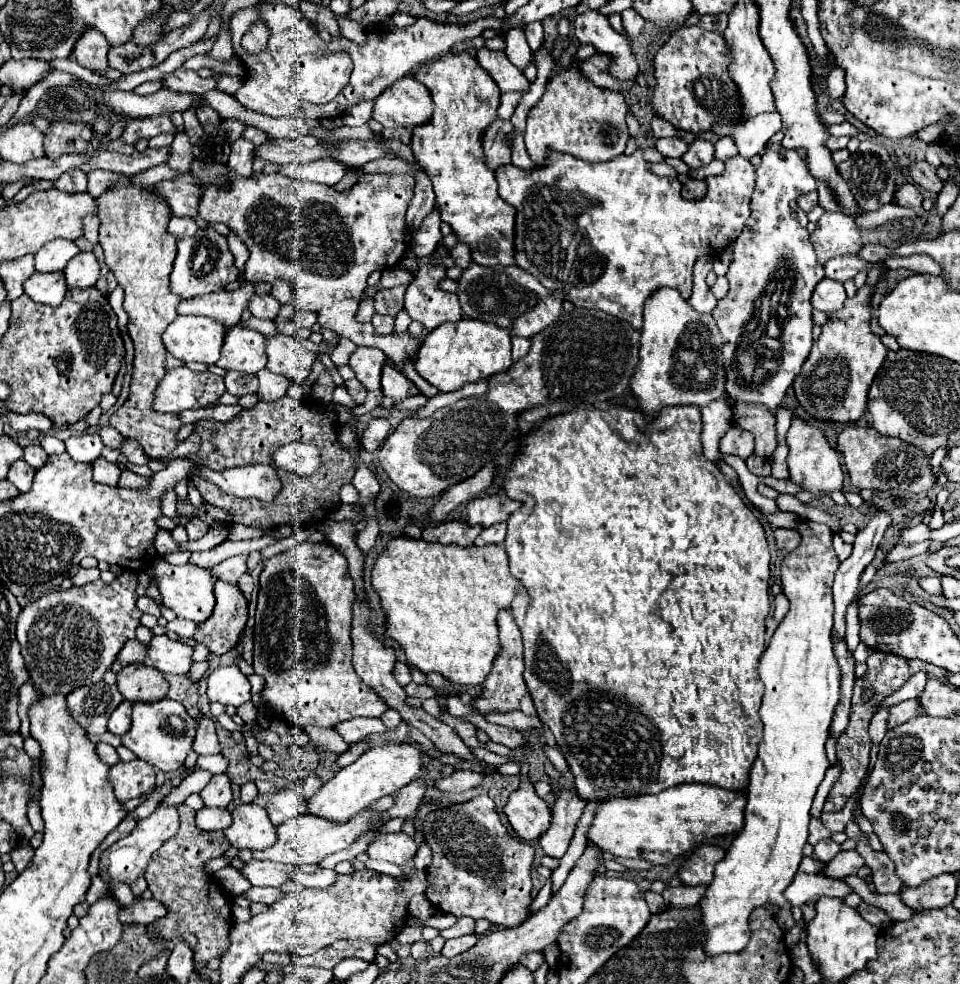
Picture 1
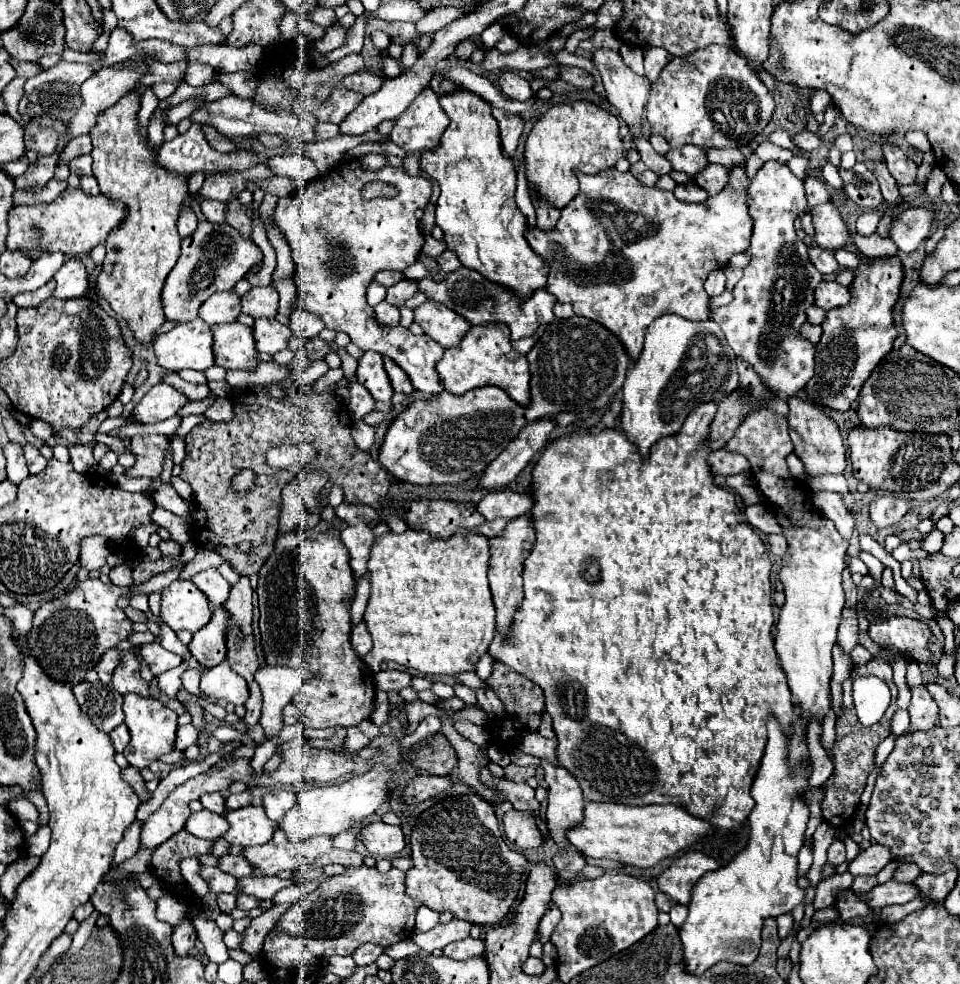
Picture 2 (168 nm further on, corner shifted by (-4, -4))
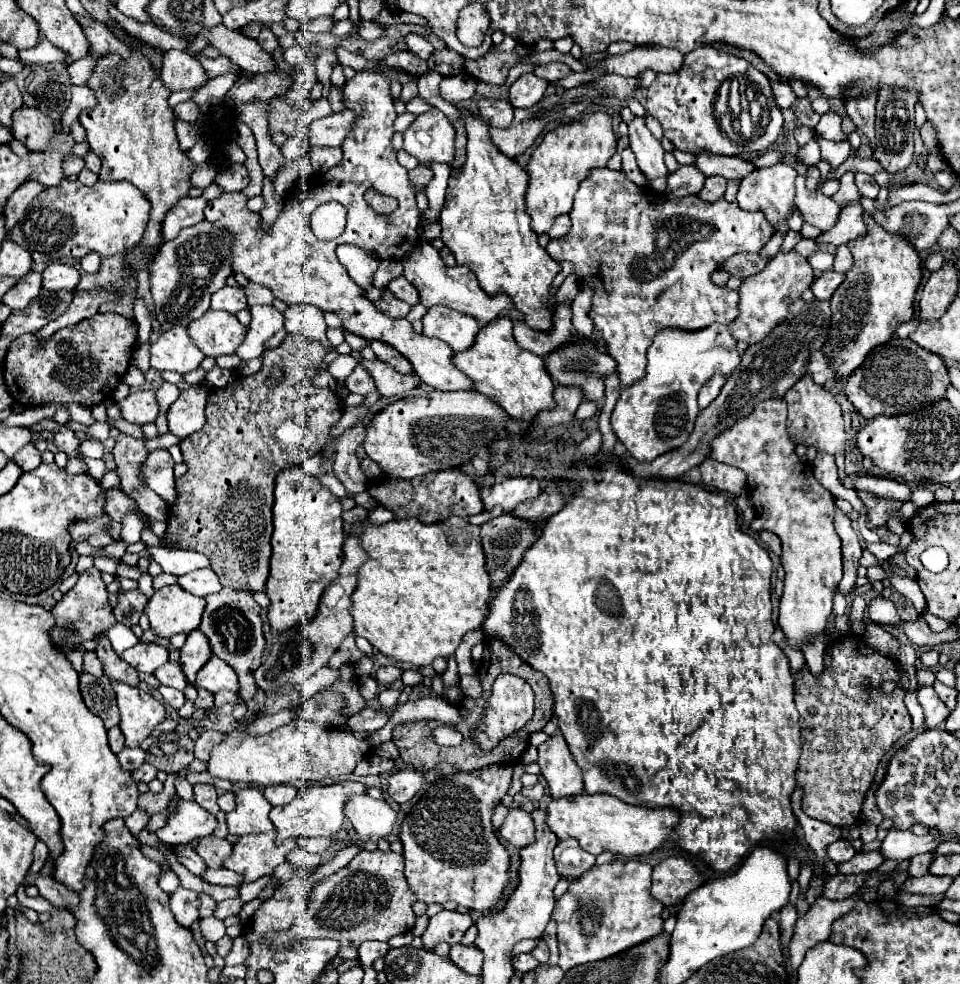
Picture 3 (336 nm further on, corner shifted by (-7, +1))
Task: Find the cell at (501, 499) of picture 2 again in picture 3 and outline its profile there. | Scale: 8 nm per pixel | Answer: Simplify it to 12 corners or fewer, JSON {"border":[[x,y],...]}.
{"border":[[506,478],[482,496],[484,510],[512,512],[540,496],[534,478]]}

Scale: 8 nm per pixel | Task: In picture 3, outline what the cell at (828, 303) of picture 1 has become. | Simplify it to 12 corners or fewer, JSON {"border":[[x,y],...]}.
{"border":[[824,272],[810,288],[818,300],[830,300],[844,274]]}

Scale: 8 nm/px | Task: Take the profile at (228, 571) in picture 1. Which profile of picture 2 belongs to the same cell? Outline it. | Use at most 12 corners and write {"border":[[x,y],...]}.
{"border":[[213,567],[191,581],[205,593],[209,607],[217,609],[231,585]]}

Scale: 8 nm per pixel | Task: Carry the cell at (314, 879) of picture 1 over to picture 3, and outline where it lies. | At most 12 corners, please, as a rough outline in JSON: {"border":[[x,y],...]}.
{"border":[[228,868],[206,870],[202,876],[210,884],[242,886],[240,874]]}

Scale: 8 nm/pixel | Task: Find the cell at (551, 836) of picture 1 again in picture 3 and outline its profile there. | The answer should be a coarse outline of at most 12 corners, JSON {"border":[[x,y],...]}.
{"border":[[560,734],[538,746],[538,764],[554,800],[584,792]]}

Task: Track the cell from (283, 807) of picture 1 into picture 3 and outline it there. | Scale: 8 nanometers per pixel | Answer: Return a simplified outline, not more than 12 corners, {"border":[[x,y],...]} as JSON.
{"border":[[292,784],[268,786],[266,800],[272,806],[284,806],[296,798]]}

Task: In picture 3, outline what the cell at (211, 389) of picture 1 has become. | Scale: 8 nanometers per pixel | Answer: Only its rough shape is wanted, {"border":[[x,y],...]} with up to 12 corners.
{"border":[[140,390],[118,402],[124,420],[144,426],[156,422],[154,390]]}

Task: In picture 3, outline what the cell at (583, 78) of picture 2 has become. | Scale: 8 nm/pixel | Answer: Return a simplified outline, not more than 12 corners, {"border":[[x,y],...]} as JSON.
{"border":[[564,62],[536,66],[538,78],[556,82],[570,76],[572,68]]}

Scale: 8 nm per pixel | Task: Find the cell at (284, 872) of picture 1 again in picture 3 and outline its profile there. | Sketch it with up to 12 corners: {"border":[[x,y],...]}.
{"border":[[216,836],[200,838],[196,852],[210,868],[222,868],[232,846]]}

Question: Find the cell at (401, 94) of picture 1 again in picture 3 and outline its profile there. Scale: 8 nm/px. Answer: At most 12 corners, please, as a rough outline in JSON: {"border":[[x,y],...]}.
{"border":[[432,108],[404,132],[420,164],[454,160],[456,130]]}

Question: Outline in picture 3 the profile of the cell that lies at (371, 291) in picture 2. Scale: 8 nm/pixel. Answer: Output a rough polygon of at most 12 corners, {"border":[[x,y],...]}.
{"border":[[340,244],[336,254],[348,274],[364,290],[372,288],[380,264],[352,244]]}

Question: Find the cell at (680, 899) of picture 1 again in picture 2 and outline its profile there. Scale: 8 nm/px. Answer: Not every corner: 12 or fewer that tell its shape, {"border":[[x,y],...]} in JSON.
{"border":[[673,903],[669,917],[679,927],[687,917],[687,907]]}

